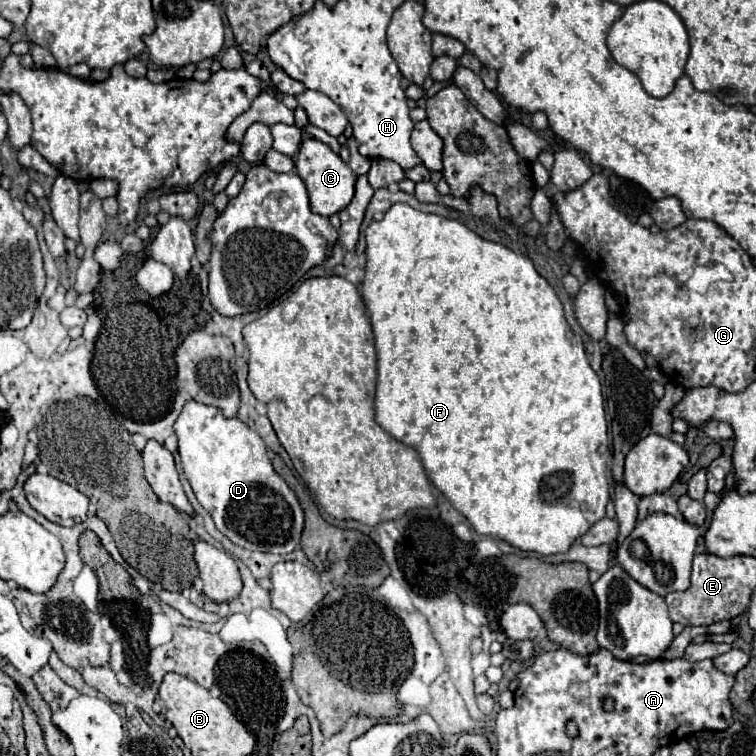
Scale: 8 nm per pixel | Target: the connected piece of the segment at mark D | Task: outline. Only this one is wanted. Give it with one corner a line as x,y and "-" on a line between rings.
197,401
183,405
173,429
179,439
183,473
223,535
245,549
277,555
291,553
299,545
303,511
295,493
275,473
265,443
253,429
237,417
225,417
221,409

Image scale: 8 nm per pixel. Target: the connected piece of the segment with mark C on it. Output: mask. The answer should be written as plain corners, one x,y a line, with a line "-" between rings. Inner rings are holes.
313,137
303,141
303,145
301,145
299,153
297,153
297,159
295,159
295,167
297,167
297,173
301,175
301,179
307,185
309,201
311,201
311,211
313,213
329,217
333,213
339,213
343,207
347,207
351,203
353,193
355,193
355,179
357,179
357,175
323,141
313,139

